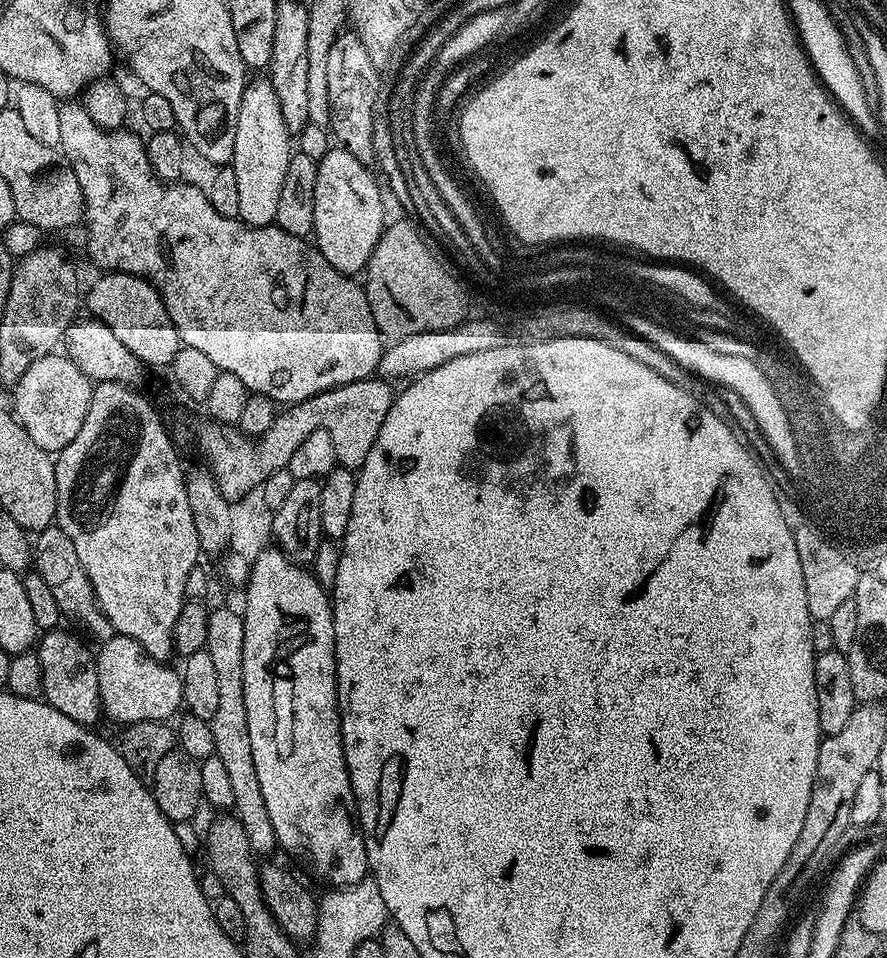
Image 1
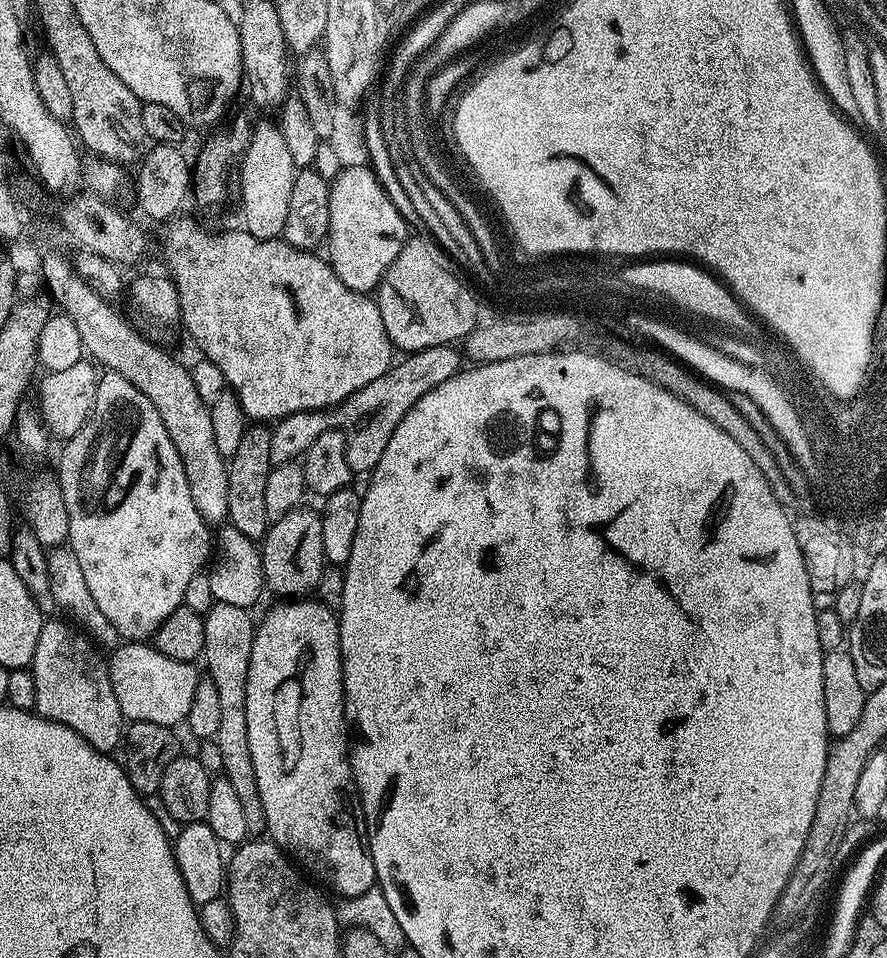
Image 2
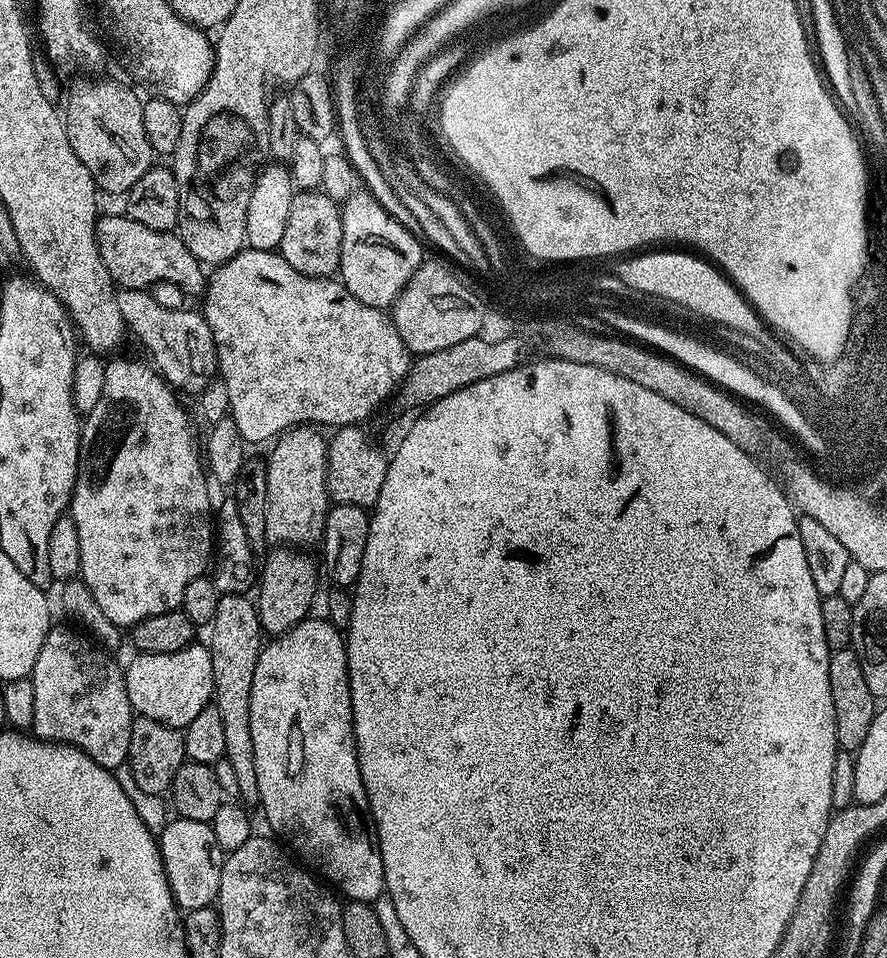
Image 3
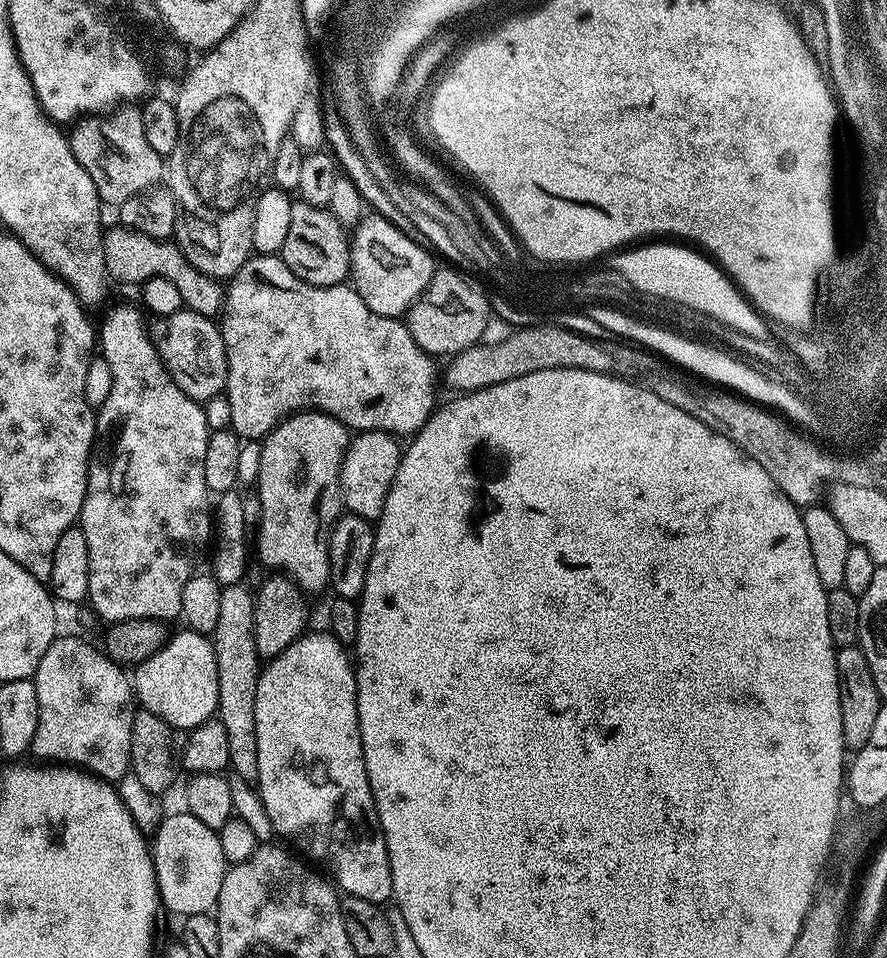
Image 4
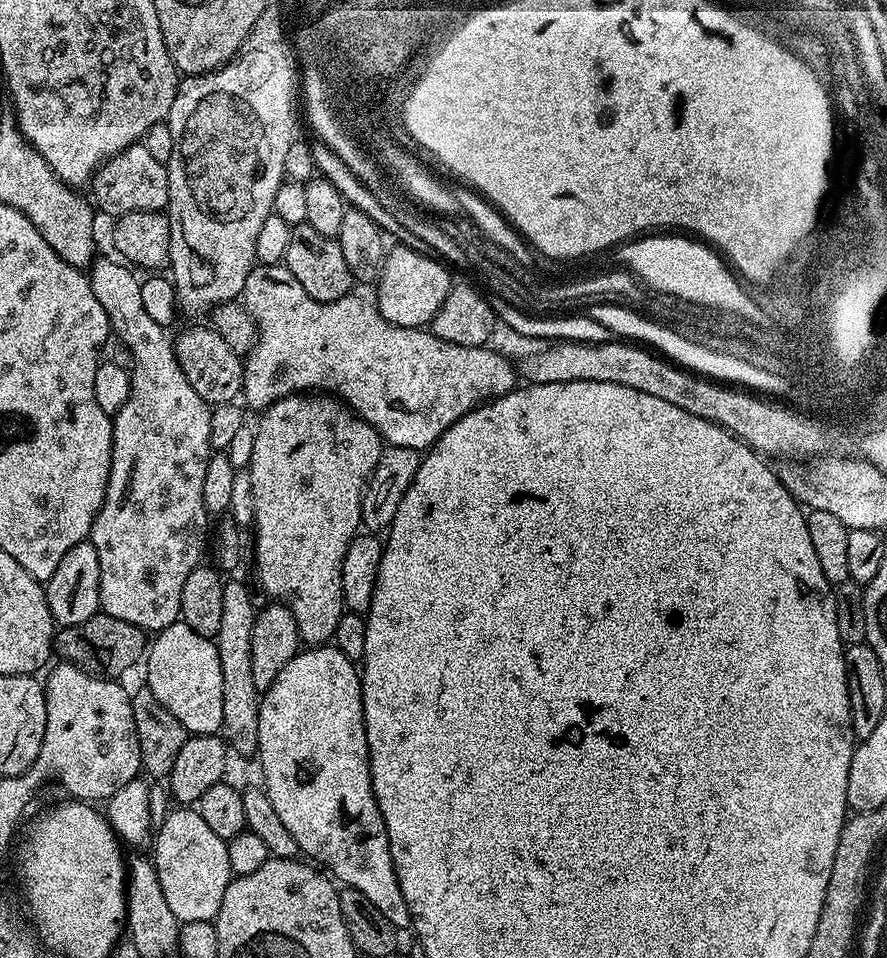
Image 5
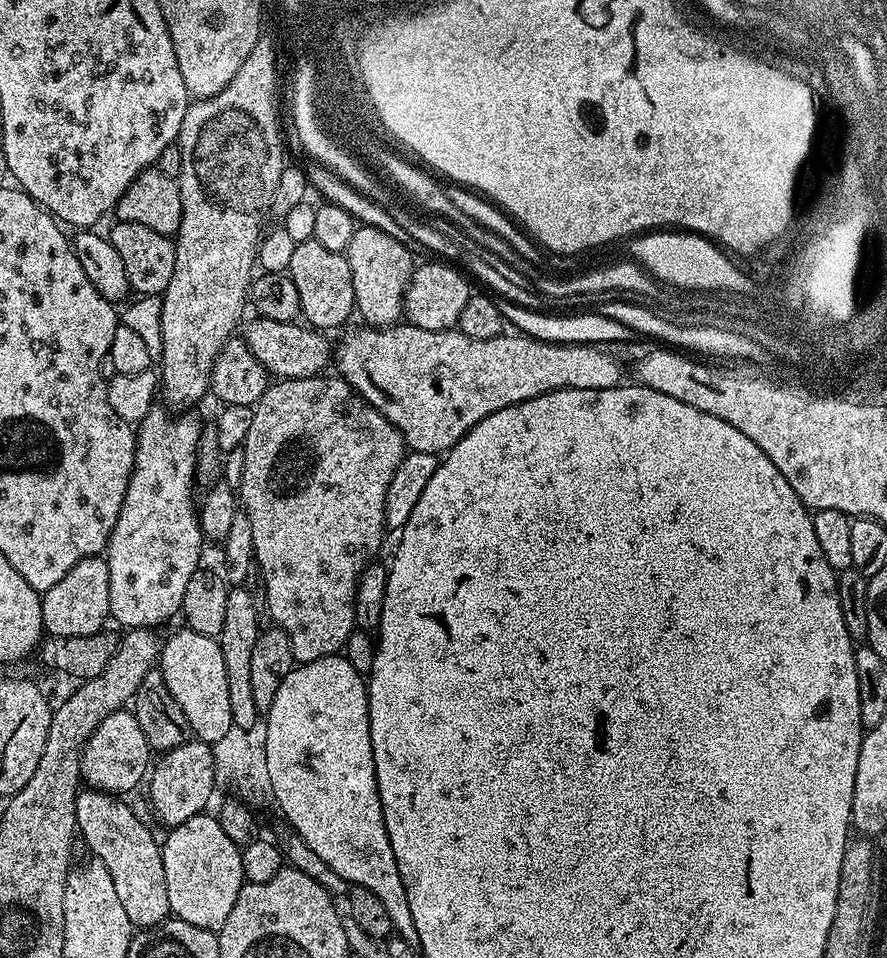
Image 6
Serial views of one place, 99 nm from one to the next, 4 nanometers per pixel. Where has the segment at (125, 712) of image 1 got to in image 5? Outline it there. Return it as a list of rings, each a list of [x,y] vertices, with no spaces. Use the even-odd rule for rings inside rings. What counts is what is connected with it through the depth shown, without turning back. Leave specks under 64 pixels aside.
[[[177,622],[166,626],[162,631],[155,633],[150,647],[146,652],[148,664],[148,680],[146,686],[182,722],[182,726],[193,736],[215,736],[223,729],[222,722],[222,662],[218,658],[215,639],[194,634],[190,626]]]

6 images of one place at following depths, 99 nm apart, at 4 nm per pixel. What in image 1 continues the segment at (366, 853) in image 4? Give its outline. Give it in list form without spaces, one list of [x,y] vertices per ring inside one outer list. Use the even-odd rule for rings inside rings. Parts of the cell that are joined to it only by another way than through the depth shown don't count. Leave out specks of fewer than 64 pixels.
[[[275,546],[261,550],[256,560],[251,562],[248,581],[243,589],[244,637],[242,638],[242,678],[246,690],[246,722],[250,726],[250,750],[254,750],[254,770],[258,770],[258,786],[262,786],[262,798],[266,801],[266,811],[274,826],[277,845],[285,848],[300,864],[305,864],[320,880],[325,880],[333,889],[348,888],[369,875],[366,842],[360,833],[356,815],[356,799],[350,786],[348,767],[340,733],[340,710],[336,706],[336,643],[334,642],[334,622],[332,621],[332,601],[329,593],[316,581],[307,567],[295,564],[286,553]]]

